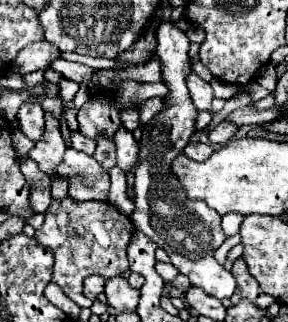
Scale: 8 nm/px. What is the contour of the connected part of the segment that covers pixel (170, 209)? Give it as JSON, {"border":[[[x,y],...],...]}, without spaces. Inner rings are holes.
{"border":[[[161,21],[157,27],[157,57],[163,61],[163,83],[169,87],[169,95],[165,101],[169,107],[151,119],[147,127],[143,127],[141,149],[139,149],[139,165],[135,169],[135,211],[131,221],[135,229],[145,233],[153,243],[167,251],[171,265],[179,269],[179,273],[187,275],[191,285],[205,289],[205,293],[227,299],[235,291],[235,277],[231,271],[213,259],[215,249],[225,241],[225,233],[221,229],[221,215],[207,207],[203,201],[187,199],[179,179],[171,175],[171,163],[177,155],[183,153],[183,147],[189,143],[195,133],[195,117],[197,109],[191,103],[189,89],[185,85],[185,77],[191,69],[189,65],[189,39],[187,35],[171,21]]]}

